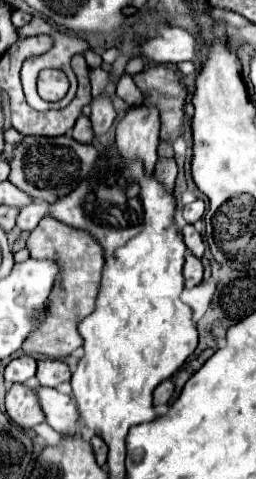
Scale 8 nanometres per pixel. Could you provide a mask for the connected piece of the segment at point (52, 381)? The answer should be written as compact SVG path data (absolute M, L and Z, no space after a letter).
M58 359L38 361L36 379L38 379L40 385L44 385L44 387L56 387L58 383L70 381L70 377L72 377L70 367L64 361L58 361Z

